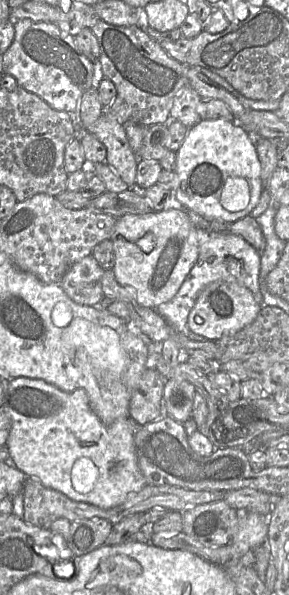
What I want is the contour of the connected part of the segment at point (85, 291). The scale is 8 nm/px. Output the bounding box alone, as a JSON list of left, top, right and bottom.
[60,256,104,306]

